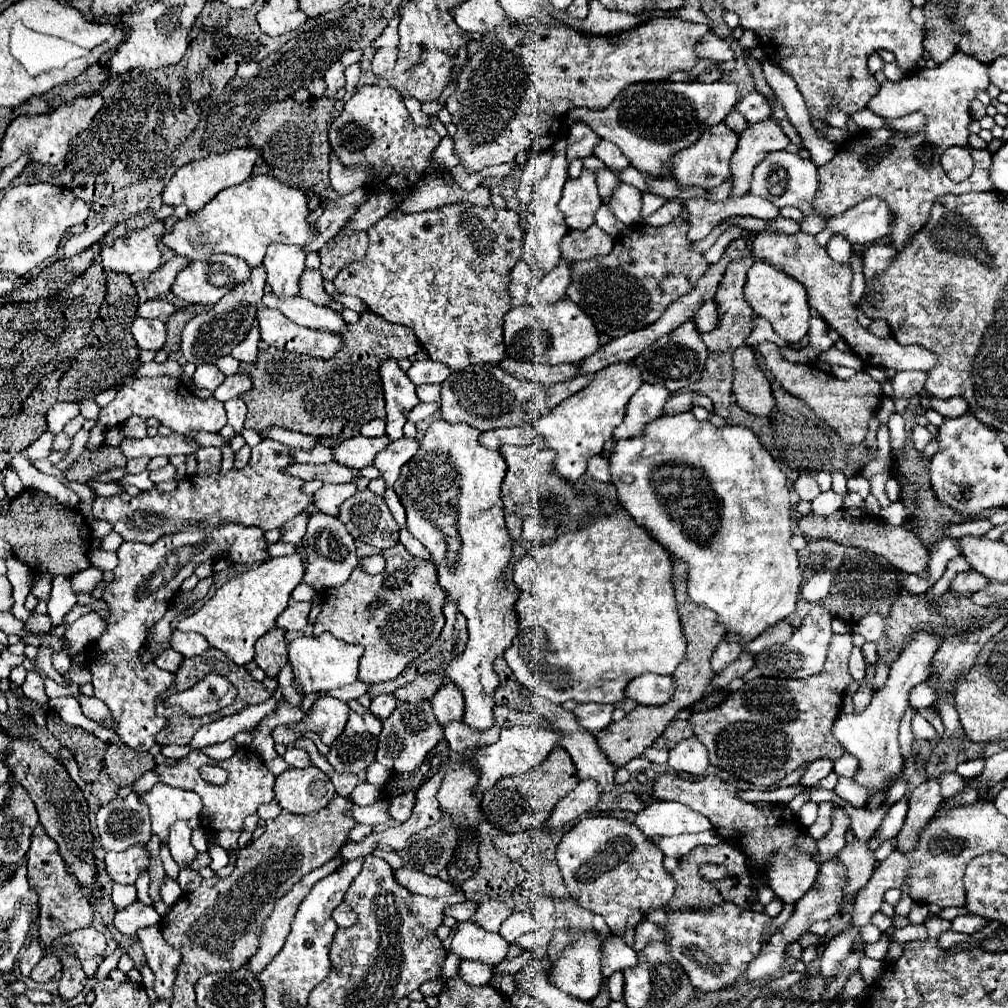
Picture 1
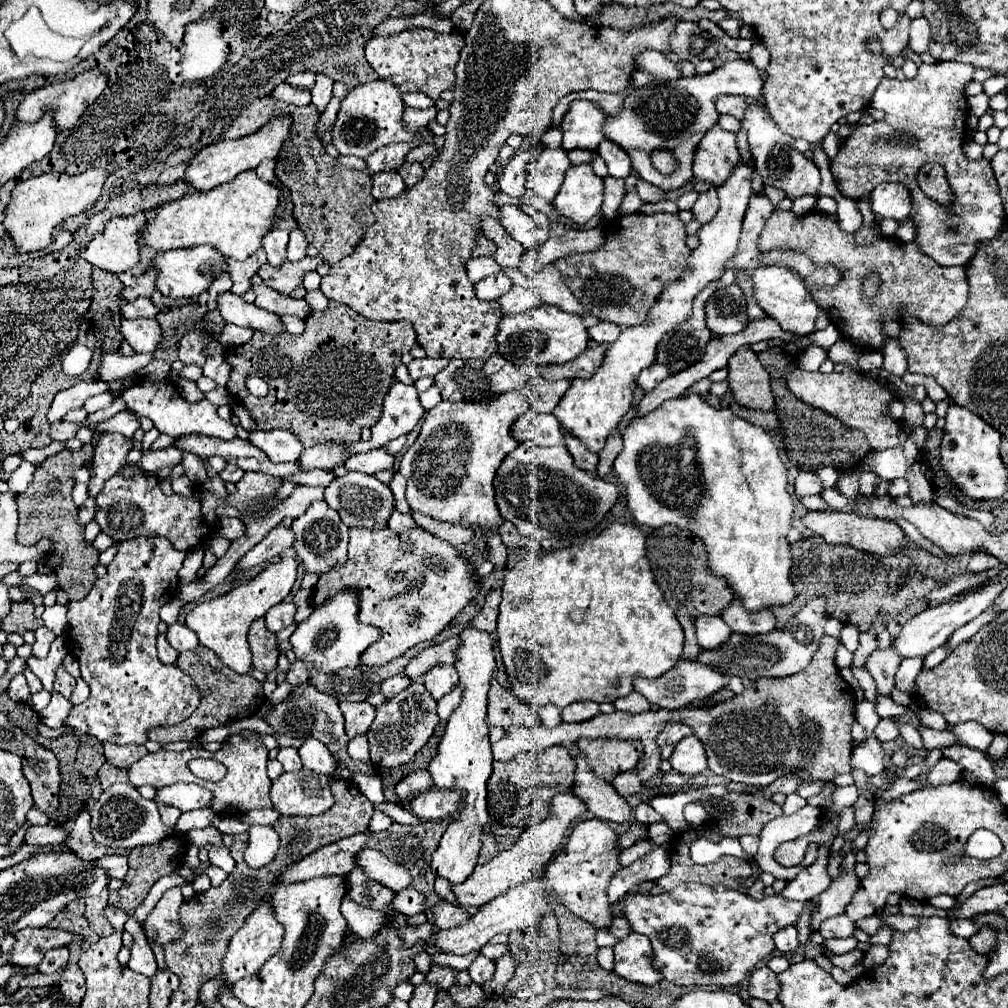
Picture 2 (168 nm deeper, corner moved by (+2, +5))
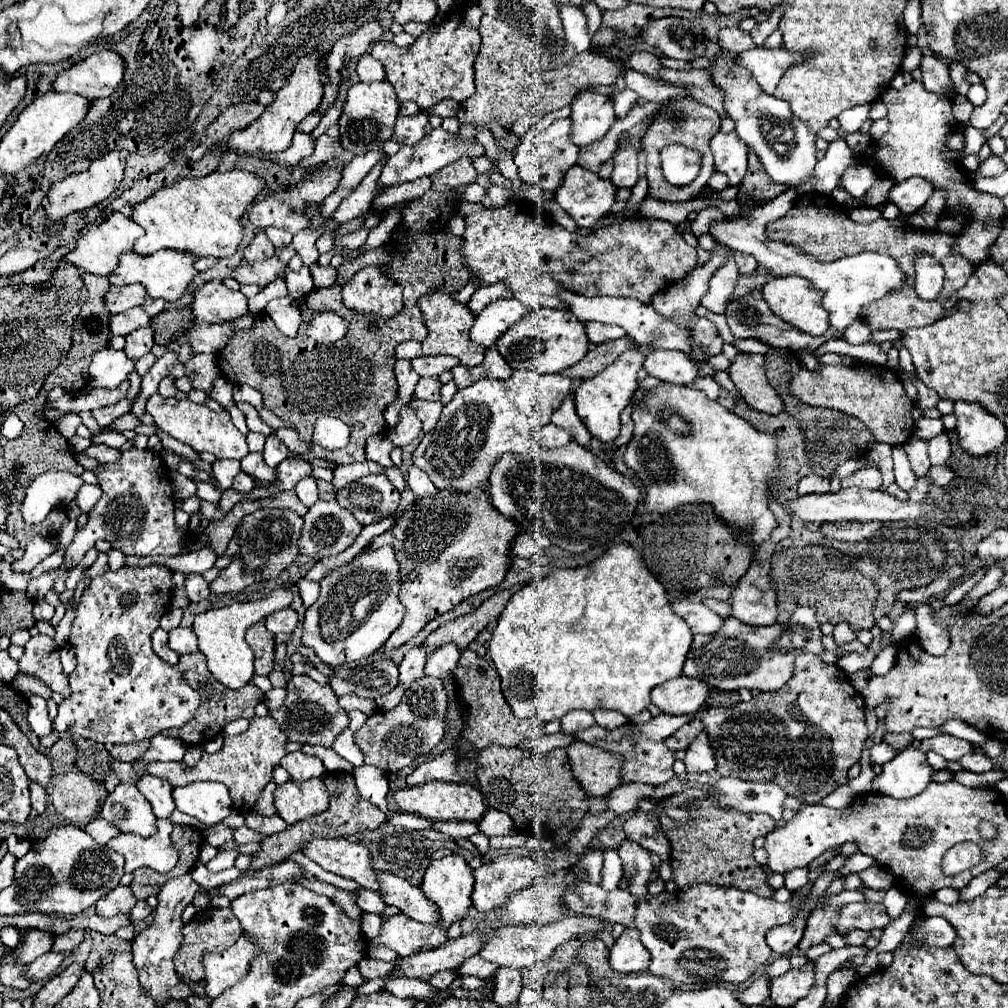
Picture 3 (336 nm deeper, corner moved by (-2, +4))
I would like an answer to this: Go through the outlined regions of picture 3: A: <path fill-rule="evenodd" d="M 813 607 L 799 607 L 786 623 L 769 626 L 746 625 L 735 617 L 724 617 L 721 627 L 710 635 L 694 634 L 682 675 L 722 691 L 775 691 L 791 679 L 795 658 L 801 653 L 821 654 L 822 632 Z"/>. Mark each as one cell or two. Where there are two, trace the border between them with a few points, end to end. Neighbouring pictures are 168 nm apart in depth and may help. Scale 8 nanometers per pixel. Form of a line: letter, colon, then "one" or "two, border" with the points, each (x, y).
A: one

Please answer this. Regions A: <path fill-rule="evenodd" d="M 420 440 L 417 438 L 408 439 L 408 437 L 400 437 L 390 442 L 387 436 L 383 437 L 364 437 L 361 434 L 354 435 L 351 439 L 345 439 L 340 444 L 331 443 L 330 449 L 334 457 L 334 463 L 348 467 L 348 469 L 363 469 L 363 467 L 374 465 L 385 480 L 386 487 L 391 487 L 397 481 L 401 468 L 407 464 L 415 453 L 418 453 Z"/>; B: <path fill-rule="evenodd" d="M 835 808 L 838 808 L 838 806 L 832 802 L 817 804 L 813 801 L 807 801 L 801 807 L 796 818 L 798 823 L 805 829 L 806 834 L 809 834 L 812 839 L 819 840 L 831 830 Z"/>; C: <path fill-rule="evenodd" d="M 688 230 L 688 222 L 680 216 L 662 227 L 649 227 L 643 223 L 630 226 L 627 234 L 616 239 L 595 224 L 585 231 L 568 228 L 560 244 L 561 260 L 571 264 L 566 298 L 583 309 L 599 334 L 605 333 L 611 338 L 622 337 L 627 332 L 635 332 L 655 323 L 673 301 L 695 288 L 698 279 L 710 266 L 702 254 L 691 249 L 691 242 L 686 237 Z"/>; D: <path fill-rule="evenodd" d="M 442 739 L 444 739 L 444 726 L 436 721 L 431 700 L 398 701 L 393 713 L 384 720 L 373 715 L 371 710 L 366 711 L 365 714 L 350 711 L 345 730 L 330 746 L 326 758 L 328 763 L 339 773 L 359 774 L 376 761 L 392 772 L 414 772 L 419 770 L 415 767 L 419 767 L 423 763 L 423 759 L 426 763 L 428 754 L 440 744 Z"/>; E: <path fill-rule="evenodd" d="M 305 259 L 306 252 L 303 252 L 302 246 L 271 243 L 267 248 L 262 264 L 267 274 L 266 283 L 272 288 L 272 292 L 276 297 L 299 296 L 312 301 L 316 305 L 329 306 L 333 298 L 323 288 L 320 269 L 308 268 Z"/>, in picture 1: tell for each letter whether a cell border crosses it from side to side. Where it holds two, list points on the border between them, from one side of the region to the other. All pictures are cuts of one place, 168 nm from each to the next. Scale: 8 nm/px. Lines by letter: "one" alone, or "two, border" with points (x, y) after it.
A: two, border (390, 442), (373, 458), (372, 464)
B: two, border (818, 804), (814, 821), (805, 829)
C: two, border (615, 239), (612, 249), (608, 253), (576, 260), (571, 264)
D: two, border (382, 720), (374, 752), (375, 761)
E: two, border (306, 266), (298, 278), (298, 295)

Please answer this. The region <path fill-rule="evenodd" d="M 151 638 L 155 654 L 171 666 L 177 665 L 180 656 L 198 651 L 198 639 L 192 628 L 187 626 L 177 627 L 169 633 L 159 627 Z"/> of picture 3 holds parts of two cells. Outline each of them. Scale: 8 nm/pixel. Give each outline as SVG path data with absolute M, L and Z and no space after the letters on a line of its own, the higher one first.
M180 626L169 631L168 645L180 656L198 651L198 639L192 628L187 626Z
M159 627L151 634L151 638L152 649L155 651L155 654L161 657L163 661L169 663L169 665L176 666L177 662L179 662L180 655L169 648L168 632Z

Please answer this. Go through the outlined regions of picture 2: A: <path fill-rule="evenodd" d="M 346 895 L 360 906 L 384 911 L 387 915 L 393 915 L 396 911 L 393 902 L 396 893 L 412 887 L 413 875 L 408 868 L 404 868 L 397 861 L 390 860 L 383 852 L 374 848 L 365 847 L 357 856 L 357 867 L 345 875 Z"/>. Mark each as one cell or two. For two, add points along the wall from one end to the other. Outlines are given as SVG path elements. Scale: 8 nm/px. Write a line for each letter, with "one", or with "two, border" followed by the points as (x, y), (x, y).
A: two, border (357, 865), (362, 868), (369, 878), (390, 887), (396, 892)

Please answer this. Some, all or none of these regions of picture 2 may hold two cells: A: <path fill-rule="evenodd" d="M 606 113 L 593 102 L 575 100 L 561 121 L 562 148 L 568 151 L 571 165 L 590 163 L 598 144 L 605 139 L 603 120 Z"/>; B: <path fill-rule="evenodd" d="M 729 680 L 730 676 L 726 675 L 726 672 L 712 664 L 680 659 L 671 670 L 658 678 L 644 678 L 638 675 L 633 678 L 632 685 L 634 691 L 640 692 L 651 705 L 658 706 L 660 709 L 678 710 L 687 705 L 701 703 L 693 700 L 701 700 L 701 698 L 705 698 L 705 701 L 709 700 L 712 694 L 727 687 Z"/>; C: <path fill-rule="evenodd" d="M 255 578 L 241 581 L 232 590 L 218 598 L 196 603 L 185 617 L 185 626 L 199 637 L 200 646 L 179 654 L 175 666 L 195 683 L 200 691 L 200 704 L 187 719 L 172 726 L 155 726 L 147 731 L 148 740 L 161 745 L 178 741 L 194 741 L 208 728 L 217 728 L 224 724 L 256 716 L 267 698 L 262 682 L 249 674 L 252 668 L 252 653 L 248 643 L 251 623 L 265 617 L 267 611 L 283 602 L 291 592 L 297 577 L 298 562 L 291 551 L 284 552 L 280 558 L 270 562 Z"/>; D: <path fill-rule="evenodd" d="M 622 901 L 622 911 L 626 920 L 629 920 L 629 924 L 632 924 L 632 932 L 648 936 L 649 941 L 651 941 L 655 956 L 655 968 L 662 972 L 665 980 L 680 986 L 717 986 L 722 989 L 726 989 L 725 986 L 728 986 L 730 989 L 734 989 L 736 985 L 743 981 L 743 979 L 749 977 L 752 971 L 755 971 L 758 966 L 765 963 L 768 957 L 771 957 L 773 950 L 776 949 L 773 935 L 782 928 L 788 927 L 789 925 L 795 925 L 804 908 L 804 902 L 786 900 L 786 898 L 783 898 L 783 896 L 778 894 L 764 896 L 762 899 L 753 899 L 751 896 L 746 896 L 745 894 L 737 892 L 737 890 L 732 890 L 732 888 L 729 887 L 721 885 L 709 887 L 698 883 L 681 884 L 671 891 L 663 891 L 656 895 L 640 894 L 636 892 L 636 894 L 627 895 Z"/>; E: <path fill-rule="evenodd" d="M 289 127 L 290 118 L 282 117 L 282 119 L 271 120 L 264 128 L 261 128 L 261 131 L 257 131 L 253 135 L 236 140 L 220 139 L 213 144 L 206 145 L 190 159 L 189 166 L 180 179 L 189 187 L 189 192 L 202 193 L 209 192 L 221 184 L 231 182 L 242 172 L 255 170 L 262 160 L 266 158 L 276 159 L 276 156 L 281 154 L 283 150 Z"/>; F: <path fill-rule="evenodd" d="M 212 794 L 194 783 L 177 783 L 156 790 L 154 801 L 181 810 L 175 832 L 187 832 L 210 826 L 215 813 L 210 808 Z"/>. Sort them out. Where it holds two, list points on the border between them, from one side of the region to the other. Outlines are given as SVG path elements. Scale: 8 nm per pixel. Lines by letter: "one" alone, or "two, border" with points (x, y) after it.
A: two, border (568, 151), (580, 148), (594, 152)
B: one
C: two, border (200, 645), (209, 647), (235, 671), (248, 673)
D: one
E: one
F: two, border (209, 807), (200, 807), (181, 813)

